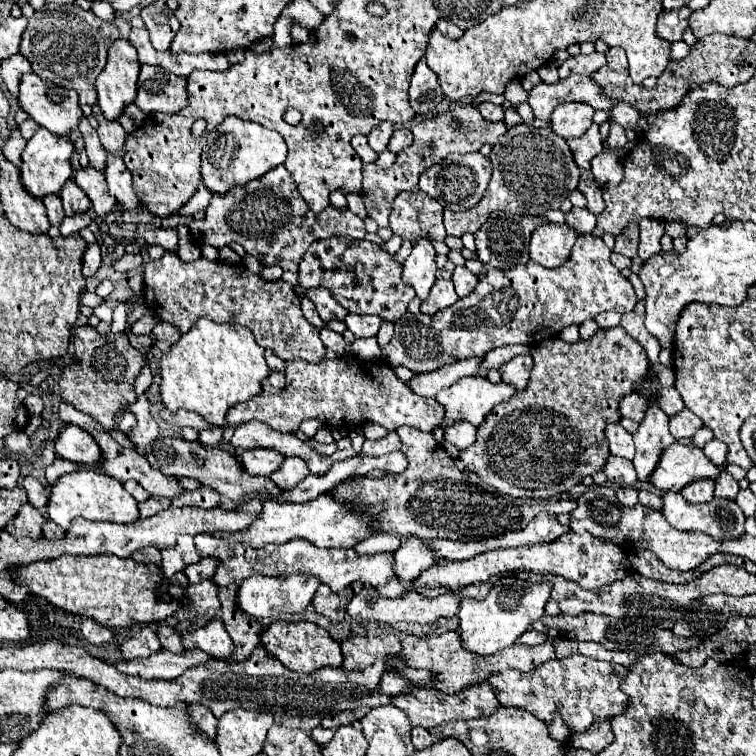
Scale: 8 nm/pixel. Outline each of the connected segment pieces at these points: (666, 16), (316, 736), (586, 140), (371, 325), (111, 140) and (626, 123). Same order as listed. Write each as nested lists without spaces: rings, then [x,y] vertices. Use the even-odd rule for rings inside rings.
[[[673,10],[659,14],[657,32],[659,32],[659,38],[663,38],[667,42],[679,40],[679,20],[673,20]]]
[[[317,726],[317,728],[313,728],[311,730],[311,738],[317,742],[317,744],[327,744],[331,738],[333,738],[333,734],[335,734],[335,730],[325,730],[325,728],[321,728],[321,726]]]
[[[591,124],[589,130],[581,136],[581,138],[569,138],[567,140],[571,152],[573,152],[573,158],[575,158],[575,164],[581,168],[581,170],[589,170],[589,164],[591,160],[603,152],[603,140],[599,136],[599,124]]]
[[[347,314],[345,324],[355,334],[355,338],[371,338],[377,336],[381,324],[385,320],[377,316],[365,316],[365,314]]]
[[[95,104],[93,106],[93,116],[97,118],[99,122],[99,128],[97,128],[97,134],[101,138],[101,144],[105,150],[109,150],[109,154],[119,154],[119,156],[125,156],[125,138],[127,138],[127,132],[123,130],[123,126],[115,120],[115,122],[105,122],[105,116],[103,112],[99,110],[99,106]]]
[[[619,102],[619,104],[615,104],[615,106],[611,108],[609,118],[611,118],[615,124],[623,126],[625,130],[633,130],[633,128],[637,126],[639,112],[633,110],[633,106],[627,106],[625,102]]]

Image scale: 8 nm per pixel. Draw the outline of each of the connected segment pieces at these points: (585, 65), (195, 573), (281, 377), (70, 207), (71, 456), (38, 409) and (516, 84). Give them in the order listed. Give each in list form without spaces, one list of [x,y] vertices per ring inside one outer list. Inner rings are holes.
[[[593,52],[589,56],[577,54],[569,56],[561,66],[559,66],[559,78],[567,78],[571,74],[585,74],[591,76],[595,70],[599,70],[605,64],[605,56],[599,52]]]
[[[203,558],[199,564],[191,564],[183,572],[187,574],[191,584],[197,584],[201,580],[211,580],[217,570],[217,564],[219,564],[217,558]]]
[[[271,372],[271,374],[263,380],[263,390],[265,390],[265,392],[277,394],[277,392],[283,390],[283,386],[285,386],[285,374],[281,374],[281,372]]]
[[[69,180],[63,186],[61,202],[63,202],[65,216],[73,216],[77,212],[87,212],[91,208],[91,200],[87,198],[87,194],[83,190],[79,190],[79,186],[73,180]]]
[[[67,424],[55,440],[55,452],[59,458],[77,462],[77,464],[97,464],[101,460],[101,450],[95,440],[79,430],[75,424]]]
[[[29,394],[29,396],[23,400],[23,404],[27,406],[27,410],[29,410],[31,416],[41,416],[41,412],[43,412],[43,408],[45,408],[41,396],[37,396],[37,394]]]
[[[513,78],[513,80],[509,80],[509,82],[505,84],[503,96],[505,96],[505,100],[509,100],[513,106],[517,106],[517,104],[521,104],[521,102],[527,100],[527,92],[523,90],[523,86],[521,86],[521,82],[519,82],[517,78]]]

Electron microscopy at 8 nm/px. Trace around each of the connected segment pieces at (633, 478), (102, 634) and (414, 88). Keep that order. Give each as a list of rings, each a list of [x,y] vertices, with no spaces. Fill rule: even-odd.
[[[611,456],[607,460],[603,472],[607,474],[607,478],[611,482],[621,484],[621,486],[633,486],[637,482],[637,474],[635,474],[633,462],[625,460],[625,458],[619,458],[619,456]]]
[[[89,618],[83,620],[81,632],[83,632],[83,636],[85,636],[91,644],[95,644],[95,646],[103,646],[103,644],[107,644],[107,642],[113,638],[113,634],[115,634],[111,628],[101,626],[101,624],[97,624],[95,620],[89,620]]]
[[[421,60],[413,72],[411,86],[409,86],[409,102],[411,108],[417,114],[429,114],[433,108],[437,108],[443,100],[443,92],[439,88],[435,72],[427,66],[425,60]]]

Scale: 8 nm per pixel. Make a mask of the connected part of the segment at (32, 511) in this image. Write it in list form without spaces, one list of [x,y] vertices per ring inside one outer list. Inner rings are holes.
[[[25,504],[23,510],[5,526],[5,530],[19,538],[19,536],[29,536],[29,538],[43,538],[43,524],[47,522],[47,516],[43,510],[33,508],[31,504]]]

